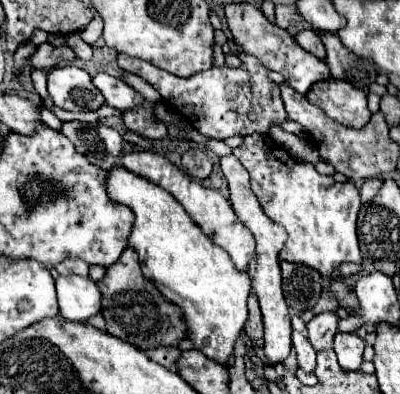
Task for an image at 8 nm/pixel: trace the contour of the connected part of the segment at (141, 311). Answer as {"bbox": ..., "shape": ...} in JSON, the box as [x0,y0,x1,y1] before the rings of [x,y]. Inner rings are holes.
{"bbox":[98,249,186,349],"shape":[[[126,249],[120,259],[106,269],[102,281],[98,281],[102,293],[102,315],[106,319],[106,331],[114,337],[132,343],[138,349],[156,349],[160,345],[178,345],[186,339],[186,321],[174,303],[170,303],[162,293],[142,275],[138,255],[134,249]]]}

